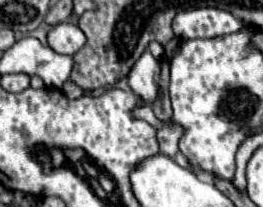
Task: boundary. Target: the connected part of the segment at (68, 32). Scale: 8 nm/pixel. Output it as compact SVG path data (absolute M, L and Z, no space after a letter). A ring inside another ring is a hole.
M61 22L49 32L49 46L59 54L75 54L85 44L85 34L71 22Z

